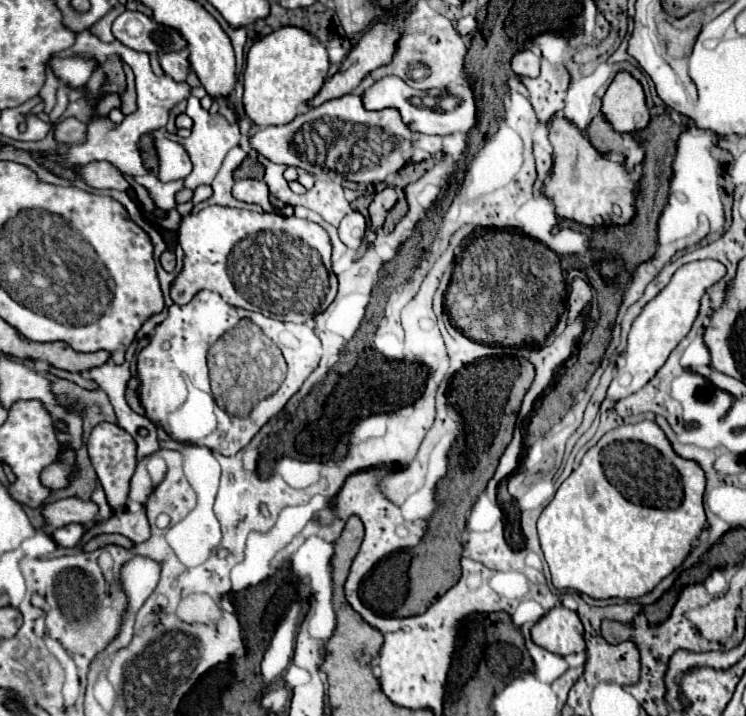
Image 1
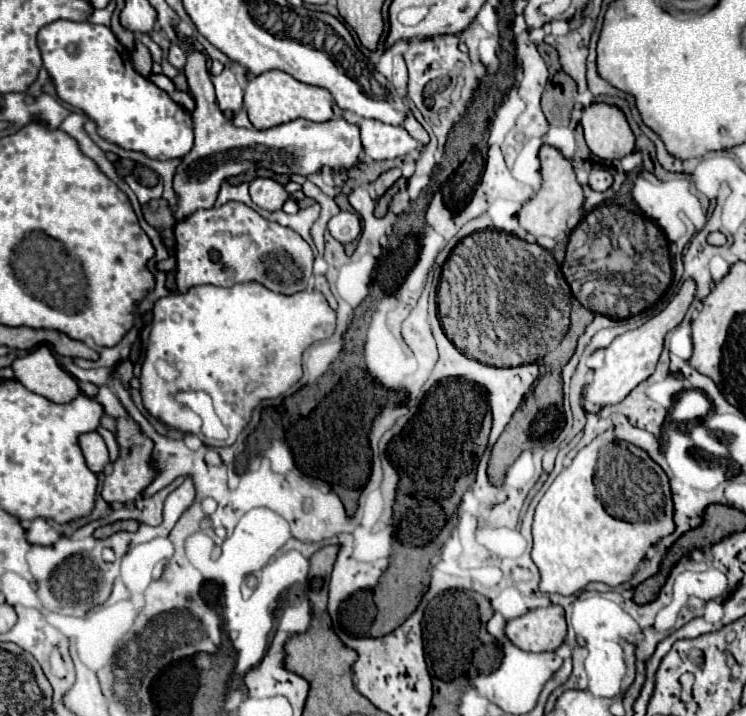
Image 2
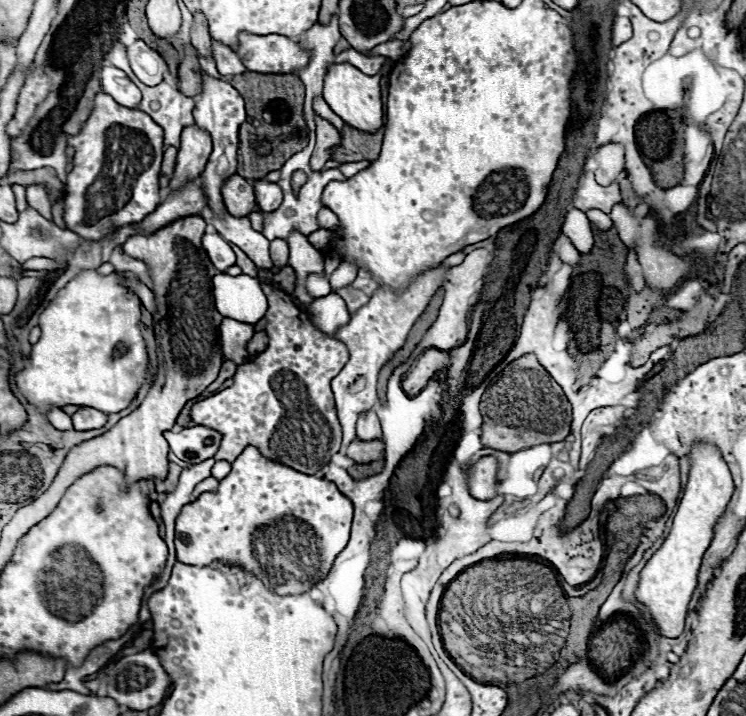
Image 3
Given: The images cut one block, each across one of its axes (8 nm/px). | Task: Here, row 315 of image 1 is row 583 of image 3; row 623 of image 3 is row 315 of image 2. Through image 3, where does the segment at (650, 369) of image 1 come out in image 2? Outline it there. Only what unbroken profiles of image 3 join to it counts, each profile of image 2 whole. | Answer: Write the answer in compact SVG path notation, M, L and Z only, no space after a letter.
M688 278L688 280L684 280L684 284L680 286L678 294L670 300L670 304L662 312L652 316L642 326L616 336L616 340L606 348L604 366L594 372L592 382L586 386L586 400L592 402L592 404L598 404L598 406L618 404L640 382L650 378L654 374L654 368L656 368L658 358L660 358L660 352L664 348L664 336L682 322L682 318L684 318L684 314L686 314L686 310L690 306L690 302L694 300L694 296L696 296L696 282L692 278Z

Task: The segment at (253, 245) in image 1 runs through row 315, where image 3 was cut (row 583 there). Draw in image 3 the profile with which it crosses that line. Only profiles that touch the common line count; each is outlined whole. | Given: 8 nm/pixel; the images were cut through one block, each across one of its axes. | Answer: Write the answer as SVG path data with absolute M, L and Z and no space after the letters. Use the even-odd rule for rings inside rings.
M246 448L216 492L204 492L180 510L176 518L176 560L190 566L214 562L240 566L280 596L304 594L310 590L308 584L328 576L336 556L346 548L350 522L352 502L332 482L292 472L282 464L264 460L256 448ZM284 516L294 516L310 528L278 528L278 540L260 540L260 554L256 554L258 530Z

